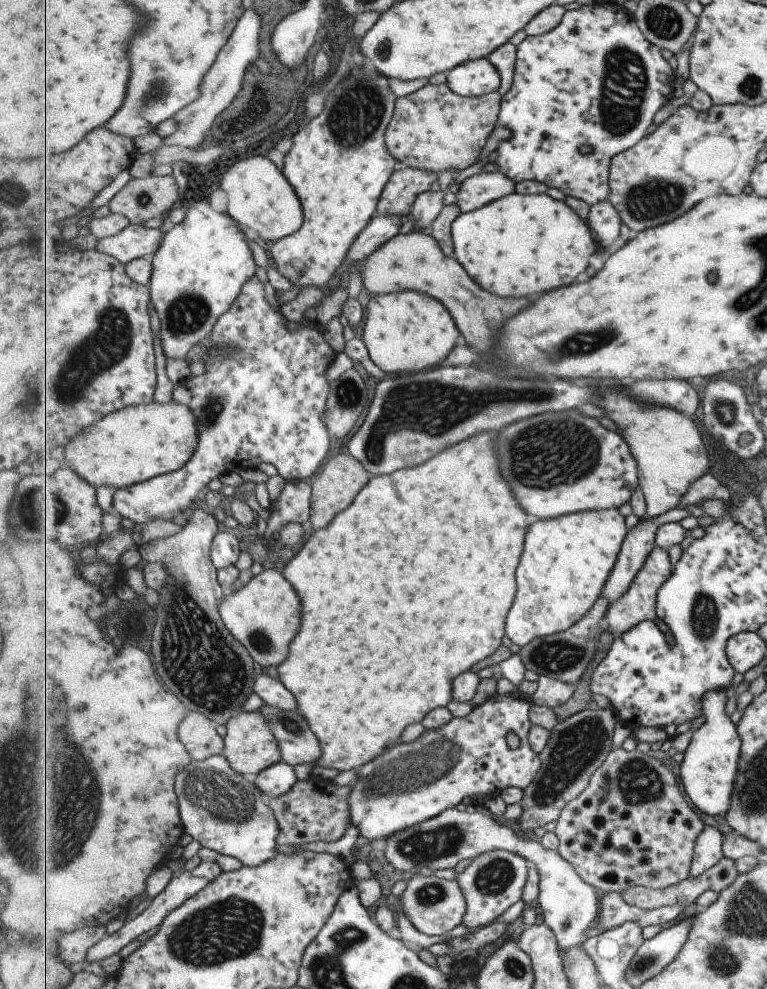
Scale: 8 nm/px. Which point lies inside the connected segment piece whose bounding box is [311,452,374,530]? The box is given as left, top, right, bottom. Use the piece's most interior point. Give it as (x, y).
(338, 485)

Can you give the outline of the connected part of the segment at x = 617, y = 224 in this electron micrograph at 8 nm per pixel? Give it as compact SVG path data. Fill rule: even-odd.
M605 200L591 207L589 223L592 230L596 232L597 239L602 246L612 246L618 236L622 234L623 218L619 208L610 200Z

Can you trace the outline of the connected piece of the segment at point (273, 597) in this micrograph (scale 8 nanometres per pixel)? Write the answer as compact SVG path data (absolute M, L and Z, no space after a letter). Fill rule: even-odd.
M268 569L236 593L228 593L221 612L232 634L248 647L255 662L267 670L270 666L280 668L290 658L292 643L302 630L302 602L295 584L280 569Z

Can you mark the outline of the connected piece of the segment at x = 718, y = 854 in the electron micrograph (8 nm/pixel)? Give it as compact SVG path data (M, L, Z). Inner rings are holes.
M714 826L704 829L699 836L695 848L695 862L693 864L692 877L704 874L707 870L714 868L725 857L724 834Z

